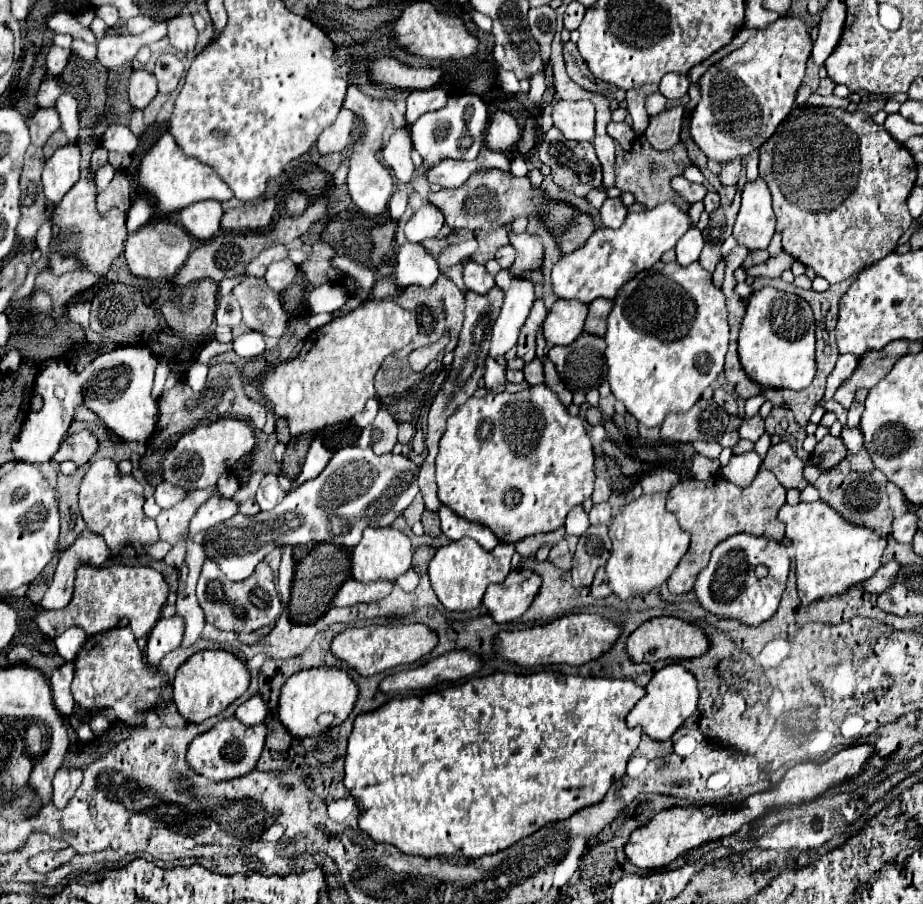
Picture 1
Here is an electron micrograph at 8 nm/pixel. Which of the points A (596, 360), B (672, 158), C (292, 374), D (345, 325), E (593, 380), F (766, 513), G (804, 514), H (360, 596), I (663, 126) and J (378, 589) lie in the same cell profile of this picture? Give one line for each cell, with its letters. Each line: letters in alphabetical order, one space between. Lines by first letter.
A E
B
C D
F
G
H J
I

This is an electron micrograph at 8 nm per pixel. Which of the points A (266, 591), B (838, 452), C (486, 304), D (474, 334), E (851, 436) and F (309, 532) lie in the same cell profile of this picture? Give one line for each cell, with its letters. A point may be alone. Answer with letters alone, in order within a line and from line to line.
A
B
C D
E
F

